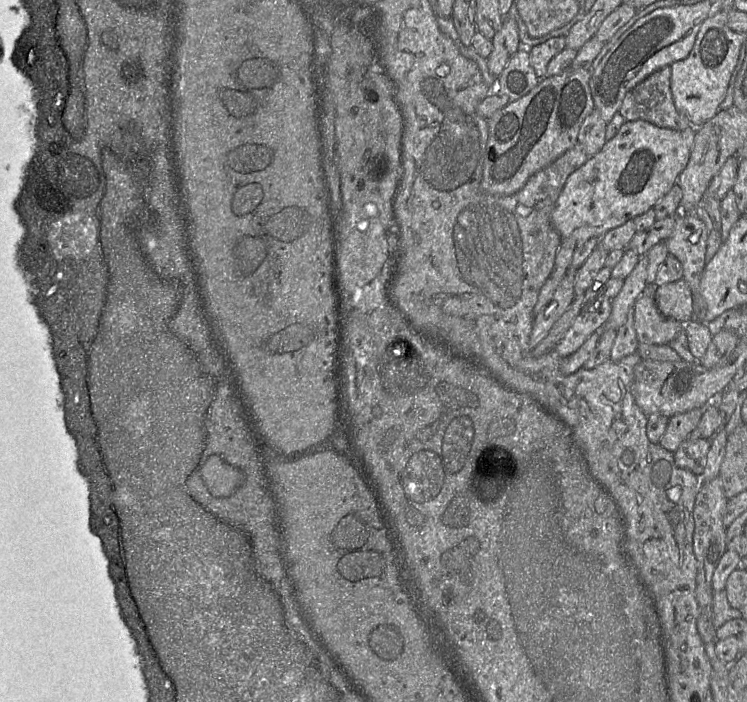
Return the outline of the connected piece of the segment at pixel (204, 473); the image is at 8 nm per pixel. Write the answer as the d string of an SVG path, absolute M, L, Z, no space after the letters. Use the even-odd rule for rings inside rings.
M213 456L199 464L201 478L214 497L231 495L244 481L244 474L225 459Z

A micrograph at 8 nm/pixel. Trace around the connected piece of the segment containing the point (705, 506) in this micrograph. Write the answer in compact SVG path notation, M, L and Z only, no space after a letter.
M719 476L702 482L698 488L693 508L693 552L697 560L697 572L701 570L701 582L712 586L713 572L726 551L726 528L723 524L723 513L727 498L724 495Z

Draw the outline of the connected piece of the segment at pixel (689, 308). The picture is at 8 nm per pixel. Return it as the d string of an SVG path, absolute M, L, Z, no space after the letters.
M684 279L658 286L655 304L662 315L687 323L693 317L693 296Z

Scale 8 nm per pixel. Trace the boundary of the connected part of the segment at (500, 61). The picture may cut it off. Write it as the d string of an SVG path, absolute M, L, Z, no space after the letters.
M504 16L502 28L491 41L493 49L487 58L487 65L491 74L498 78L510 58L522 47L515 19Z

